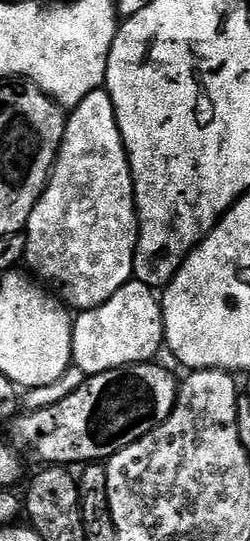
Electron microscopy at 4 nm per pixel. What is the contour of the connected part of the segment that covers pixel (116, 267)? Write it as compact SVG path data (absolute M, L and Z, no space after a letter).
M106 88L98 89L89 95L85 95L85 99L81 99L81 103L77 103L77 107L67 113L65 135L63 136L59 153L55 156L55 166L51 168L51 177L47 181L47 186L41 195L41 199L37 199L37 203L29 215L25 236L27 239L25 265L28 265L26 268L30 270L32 274L35 272L36 275L34 274L34 276L38 278L40 282L50 286L54 296L58 297L64 305L70 307L72 310L82 311L84 309L101 307L101 303L113 299L113 295L117 295L117 291L121 291L121 287L125 287L125 283L134 278L135 252L137 251L137 239L139 238L139 210L135 207L133 175L131 174L129 159L127 158L127 152L121 139L121 131L117 127L117 115L113 107L113 99L107 94Z

